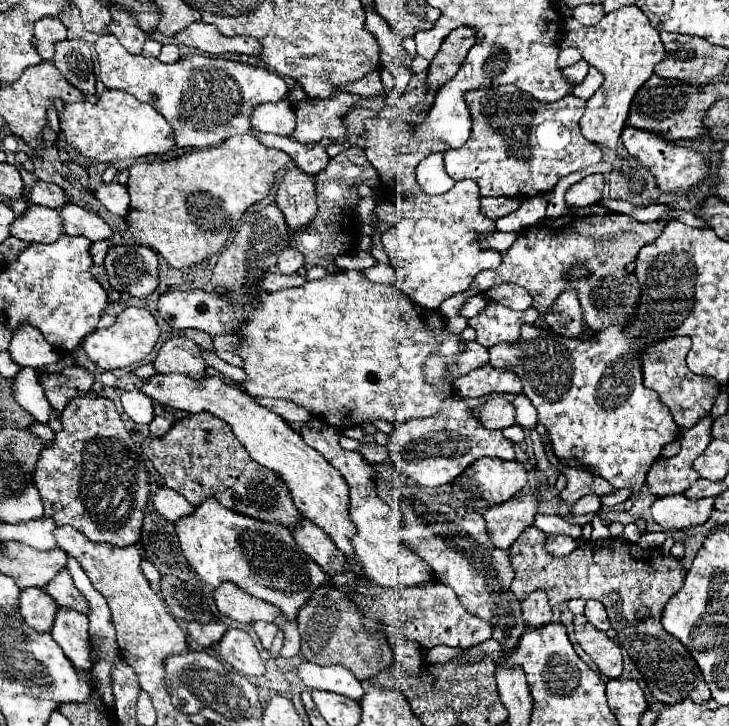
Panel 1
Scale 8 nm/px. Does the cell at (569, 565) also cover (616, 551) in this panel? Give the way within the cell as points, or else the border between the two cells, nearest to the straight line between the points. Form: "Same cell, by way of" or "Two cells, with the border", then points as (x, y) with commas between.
Same cell, by way of (593, 546)

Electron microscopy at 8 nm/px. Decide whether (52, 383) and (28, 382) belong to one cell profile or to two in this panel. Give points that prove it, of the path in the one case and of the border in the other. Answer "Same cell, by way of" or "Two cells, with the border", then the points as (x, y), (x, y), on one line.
Two cells, with the border (39, 373), (38, 382), (40, 383), (40, 386), (44, 389), (45, 399), (48, 399), (49, 407), (52, 407), (54, 412)

